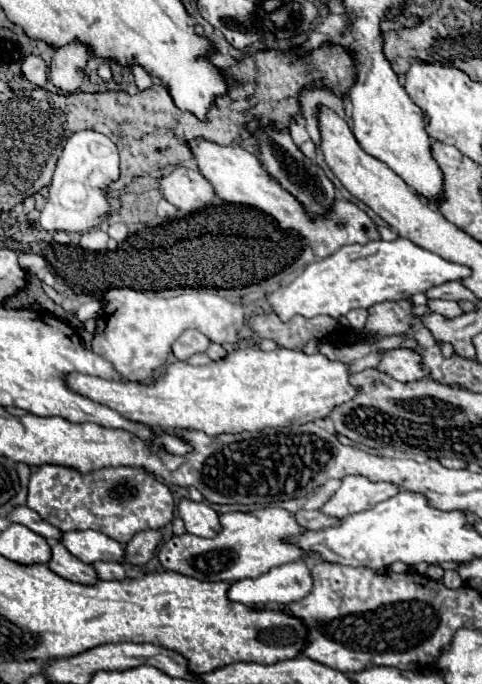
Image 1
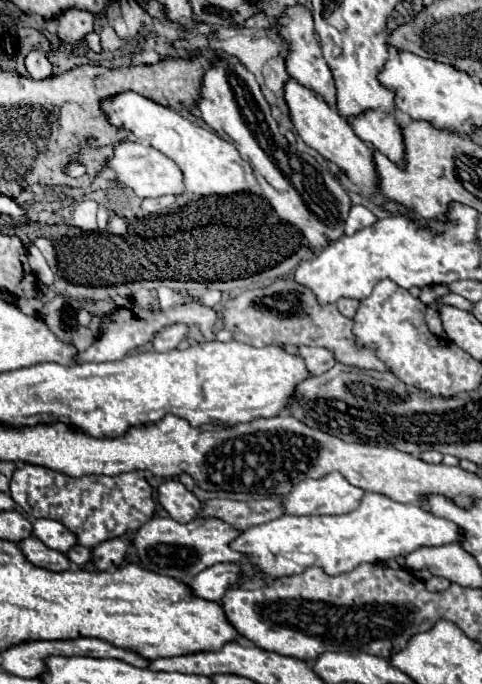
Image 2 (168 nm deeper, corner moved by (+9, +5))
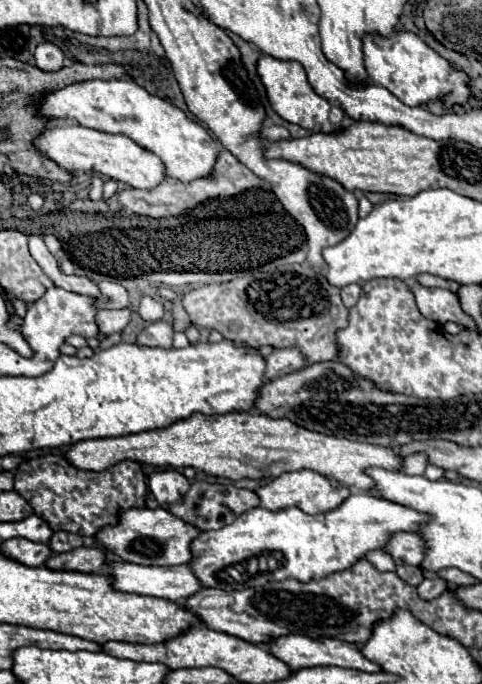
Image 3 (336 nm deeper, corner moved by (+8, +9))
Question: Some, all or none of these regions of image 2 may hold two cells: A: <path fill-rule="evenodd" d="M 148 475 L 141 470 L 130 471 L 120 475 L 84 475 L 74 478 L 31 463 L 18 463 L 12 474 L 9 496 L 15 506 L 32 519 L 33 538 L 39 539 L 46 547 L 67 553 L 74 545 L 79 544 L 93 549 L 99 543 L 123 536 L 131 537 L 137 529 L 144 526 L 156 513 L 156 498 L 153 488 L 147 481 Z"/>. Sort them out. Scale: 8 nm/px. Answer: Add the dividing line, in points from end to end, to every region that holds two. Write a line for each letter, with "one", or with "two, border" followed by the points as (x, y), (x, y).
A: two, border (33, 521), (40, 517), (52, 518), (58, 521), (77, 543)

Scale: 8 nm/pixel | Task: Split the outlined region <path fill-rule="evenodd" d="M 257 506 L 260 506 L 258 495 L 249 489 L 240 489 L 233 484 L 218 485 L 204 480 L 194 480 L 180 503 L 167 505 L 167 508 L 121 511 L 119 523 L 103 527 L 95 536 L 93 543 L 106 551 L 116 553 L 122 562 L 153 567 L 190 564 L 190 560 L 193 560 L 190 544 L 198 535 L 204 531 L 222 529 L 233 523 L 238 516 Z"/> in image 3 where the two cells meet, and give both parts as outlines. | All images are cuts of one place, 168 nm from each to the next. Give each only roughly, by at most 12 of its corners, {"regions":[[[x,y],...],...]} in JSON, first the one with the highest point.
{"regions":[[[194,480],[167,510],[204,532],[260,506],[233,484]],[[167,508],[127,509],[93,543],[122,562],[190,564],[202,533]]]}

